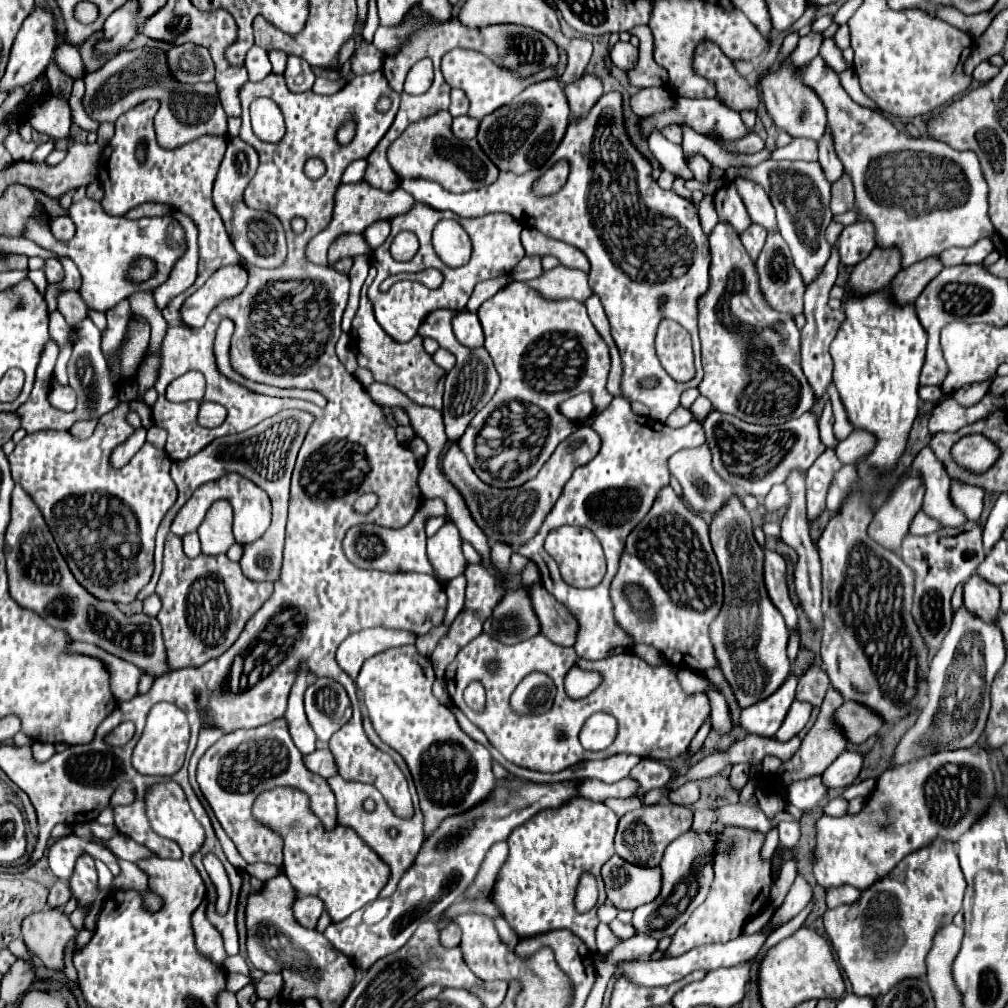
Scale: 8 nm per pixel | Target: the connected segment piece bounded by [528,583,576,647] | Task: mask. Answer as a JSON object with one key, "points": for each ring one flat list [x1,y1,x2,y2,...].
{"points":[[540,583,528,587,528,599,532,599,532,609,536,611,536,619,540,619,540,633,560,647,572,647,576,639,576,621,566,609,544,591]]}

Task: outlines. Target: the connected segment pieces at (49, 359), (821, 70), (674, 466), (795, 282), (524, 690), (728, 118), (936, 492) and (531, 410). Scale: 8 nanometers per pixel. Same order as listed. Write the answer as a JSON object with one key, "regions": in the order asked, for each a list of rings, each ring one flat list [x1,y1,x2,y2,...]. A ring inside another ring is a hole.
{"regions":[[[48,341,42,351,42,359,40,359,40,365,36,371,34,389,32,389,28,401,14,411,20,417,20,423,28,433,34,433,40,429,68,431,72,427,72,423,76,421,76,419,72,419,72,413,64,413,48,403,58,354,59,348,55,341]],[[820,55,812,59,808,67,804,67,804,83,818,93,828,111,828,127,832,129,836,155,840,157,846,173,852,177,854,183,856,211,860,213,860,219,868,219,874,223,878,247,898,247,904,259,904,267,908,267,926,257,940,255,950,247,970,247,980,237,996,235,996,229,988,219,988,185,974,151,956,151,930,137,916,139,900,133,878,111,854,103,840,85,838,73,830,69]],[[700,445,700,447,694,447,694,449,682,449,682,451,674,453,674,455,668,459,668,471,670,471,672,477,678,479,678,483,682,485,682,491,684,491,684,501,686,501,696,513,708,511,708,513,714,515,730,495,738,493,730,483,722,481,722,479,714,473,708,445]],[[770,231,766,245,756,261,756,271,760,275,760,289,764,291,768,303,784,313,790,315,798,315,802,313,802,295,804,295,804,281,800,279,800,271,794,267,792,255,788,251,788,245,784,243,784,239,780,237,778,231]],[[530,673,516,687,516,693,512,693,512,711,518,715,540,715,544,709,552,707,554,695,556,687,548,675]],[[680,97,676,101,676,107,670,111,654,113,650,117,642,119,642,129,646,135,650,131,662,129,670,123,686,123,694,127,698,133,716,133,722,139,738,139,746,135,750,129,744,127,740,115,728,107,724,107,718,99,688,99]],[[924,447,914,457,912,465,904,471,898,485,908,477,916,477,916,479,924,481,926,493,924,493,922,511,926,511,926,515,938,519,944,527,962,527,968,521,968,519,964,519,964,511,960,511,952,503,952,499,948,495,948,489,950,489,948,473,944,471,942,463,934,457,934,451,930,447]],[[508,285,492,299,484,301,478,309,478,317,486,335,484,347,488,349,496,371,500,375,500,387,490,403,470,421,466,433,460,437,460,447,468,457,474,473,490,487,506,489,520,487,524,481,532,479,540,467,548,461,556,445,578,429,578,423,570,421,560,413,560,403,572,395,588,391,596,411,602,411,610,405,612,395,606,389,606,377,610,369,608,345,600,339,598,331,592,327,586,307,580,301,546,301,534,289,526,285],[506,443,522,443,522,451,516,447,506,447]]]}

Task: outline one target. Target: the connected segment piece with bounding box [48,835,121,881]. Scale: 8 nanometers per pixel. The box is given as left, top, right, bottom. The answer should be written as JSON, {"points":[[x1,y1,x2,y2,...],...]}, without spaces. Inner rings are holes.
{"points":[[68,835,58,839,54,845,48,849,48,863,52,873,58,879,68,881,74,873,74,863,82,853,90,853,94,859,100,859,104,862,114,876,119,875,121,869,116,857,102,845,90,843,86,839,80,839,76,835]]}

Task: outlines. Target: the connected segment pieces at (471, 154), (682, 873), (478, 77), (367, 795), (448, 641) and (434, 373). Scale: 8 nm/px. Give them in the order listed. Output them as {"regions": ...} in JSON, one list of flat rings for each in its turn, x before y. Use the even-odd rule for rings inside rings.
{"regions":[[[444,109,428,119,418,119,388,147,388,163,400,179,430,179,452,193,464,193,490,185,498,177,498,169,478,147,476,139,462,141,450,131,452,115],[446,147,446,149,444,149],[482,151,482,153,480,153]],[[688,829,686,835,676,837,664,851,660,869,662,869,662,891,660,895,648,903,640,905,634,911,632,925,638,933,648,933,656,939,662,939,666,935,674,935,680,925,684,925,690,917,690,907,698,907,712,885,714,875,714,845,716,845,716,831,708,829,704,833,696,833,694,829],[690,875,694,875,694,889,690,883]],[[452,49,450,53,444,55,444,59,442,59,442,75,444,75,444,79,446,79,446,83,450,87,462,89,468,95,468,99,470,99,468,115,474,117,474,119,482,119,488,113,492,113,494,109,510,103,524,87,528,87,528,85,532,85,536,81,542,81,542,79,556,77,554,69,542,69,532,79,522,81,516,73,496,67,486,55,480,55,478,51,468,51,468,49]],[[364,715,364,731,366,731,370,743,390,754,392,759,396,761,396,765,402,769,402,772,407,777,414,807,414,817,412,817,412,819,398,819,398,817,392,813,392,809,386,805,386,801,384,801,382,797,376,797,378,793,372,793,374,787,368,787,368,785,362,785,362,783,348,783,348,781,344,781,340,775,330,777,328,783,330,783,330,787,332,787,334,795,336,795,338,823,356,829,358,835,360,835,360,839,364,839,364,843,372,845,374,851,380,853,382,859,386,859,386,865,390,867,390,878,384,889,380,891,380,895,378,895,380,899,386,899,386,897,390,897,394,891,396,891,400,877,402,877,404,871,412,865,412,861,414,861,414,857,416,857,416,853,418,853,418,849,420,849,420,845,422,845,422,841,424,841,424,815,422,815,422,811,420,811,416,787,410,771,408,767,406,767,406,763,404,763,404,759,402,759,392,747,388,747,386,743,380,741,380,737,374,733,372,723,370,723,370,719,368,719,366,715]],[[468,565,466,571,464,571,466,579,468,579,468,585,466,585,466,603,464,603,464,609,462,613,454,619,450,631,446,637,440,639,438,647,434,649,434,653,430,655,430,661,434,665,434,673,436,677,444,677,444,671,448,667,448,663,452,663,452,659,456,659,456,655,460,653,460,649,464,645,468,645,482,629,484,621,488,619,488,615,492,615,496,603,500,603,500,597,504,597,504,589,496,583,496,579,492,579,492,575,480,567,480,565]],[[372,267,370,275,368,275,364,287,362,287,360,307,356,311,356,317,354,317,352,329,350,329,350,347,352,347,354,355,358,357,358,365,368,367,378,383,386,383,386,385,398,389,410,401,414,401,418,405,442,409,442,393,444,393,446,371,440,369,438,365,434,365,434,361,430,357,430,373,424,373,426,363,428,363,428,355,422,349,422,339,420,337,414,337,408,343,398,343,398,341,394,341,392,337,386,335,386,331,380,327,375,319,372,301,366,297,368,285,372,283,374,277,376,277,376,269]]]}

